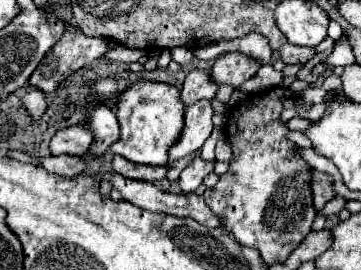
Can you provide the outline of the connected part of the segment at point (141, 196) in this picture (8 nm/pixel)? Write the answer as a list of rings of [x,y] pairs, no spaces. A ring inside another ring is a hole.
[[[103,172],[97,180],[111,180],[113,188],[117,188],[123,196],[123,200],[133,202],[139,208],[159,212],[159,214],[169,214],[177,218],[187,218],[191,216],[193,220],[201,222],[203,226],[219,226],[219,216],[211,214],[211,208],[205,204],[203,196],[199,194],[169,194],[157,188],[155,184],[149,182],[139,182],[139,180],[129,180],[123,178],[115,172]]]

